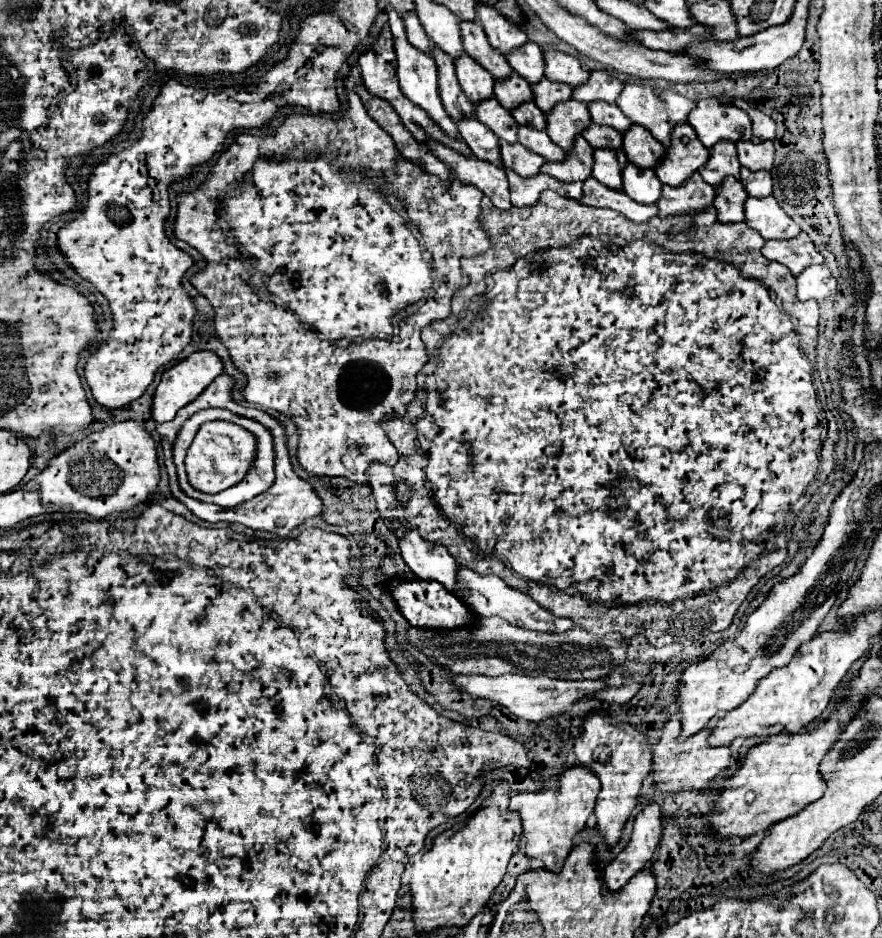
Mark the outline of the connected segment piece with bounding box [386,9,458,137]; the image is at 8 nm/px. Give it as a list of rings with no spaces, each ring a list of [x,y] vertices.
[[[388,9],[388,23],[390,23],[390,29],[392,29],[392,39],[394,39],[394,51],[396,51],[396,75],[398,75],[398,83],[400,83],[400,89],[402,93],[418,107],[422,107],[434,121],[436,125],[440,125],[450,137],[458,137],[458,129],[456,129],[456,123],[448,117],[448,113],[444,111],[442,103],[440,103],[440,95],[438,95],[438,69],[436,69],[436,63],[434,59],[428,55],[428,53],[422,53],[418,51],[416,47],[412,47],[406,39],[406,33],[404,33],[404,23],[400,19],[400,15],[394,11],[394,9]]]

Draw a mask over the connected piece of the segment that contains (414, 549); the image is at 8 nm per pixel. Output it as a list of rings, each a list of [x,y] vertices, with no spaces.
[[[404,525],[404,537],[398,537],[400,555],[410,571],[424,581],[438,581],[448,591],[454,591],[456,585],[456,561],[442,545],[432,545],[422,539],[418,531],[410,525]]]

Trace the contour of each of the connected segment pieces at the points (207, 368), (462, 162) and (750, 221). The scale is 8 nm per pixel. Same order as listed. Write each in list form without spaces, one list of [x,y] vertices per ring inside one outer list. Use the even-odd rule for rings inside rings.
[[[196,351],[196,353],[188,355],[184,361],[178,361],[176,365],[168,367],[162,373],[160,385],[156,387],[156,393],[154,393],[152,419],[154,421],[172,421],[176,411],[182,409],[186,403],[194,401],[198,397],[198,393],[202,393],[220,373],[222,373],[222,361],[212,351]]]
[[[426,141],[426,145],[430,147],[430,151],[444,161],[462,183],[474,185],[478,187],[486,197],[490,197],[490,201],[494,203],[494,207],[498,209],[510,209],[510,189],[508,189],[508,179],[502,167],[494,167],[486,161],[480,161],[478,157],[470,155],[464,157],[458,151],[448,149],[446,145],[438,145],[438,141]]]
[[[772,195],[762,199],[748,197],[744,201],[744,223],[764,239],[792,239],[800,233],[800,227],[784,213]]]

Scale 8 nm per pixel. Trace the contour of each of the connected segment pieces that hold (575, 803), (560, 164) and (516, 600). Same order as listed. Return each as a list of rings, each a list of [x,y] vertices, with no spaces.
[[[572,767],[562,777],[546,781],[546,789],[538,793],[516,793],[510,799],[510,811],[518,811],[522,819],[522,835],[526,839],[524,853],[528,859],[540,859],[544,869],[558,873],[564,859],[574,847],[574,837],[586,827],[586,819],[594,811],[600,791],[598,777],[584,767]]]
[[[580,135],[578,139],[574,139],[574,145],[566,153],[564,161],[546,161],[540,169],[540,173],[548,173],[548,175],[552,175],[564,183],[586,181],[592,173],[592,163],[594,163],[592,153],[594,153],[594,149]]]
[[[458,565],[458,593],[456,597],[462,599],[462,603],[466,607],[470,607],[476,615],[480,617],[502,617],[506,621],[510,621],[512,625],[524,627],[524,629],[534,629],[534,631],[552,631],[552,633],[564,633],[568,631],[574,623],[570,619],[554,619],[546,609],[542,609],[536,601],[532,601],[526,593],[516,591],[512,587],[508,587],[500,577],[496,575],[478,575],[466,567]]]

